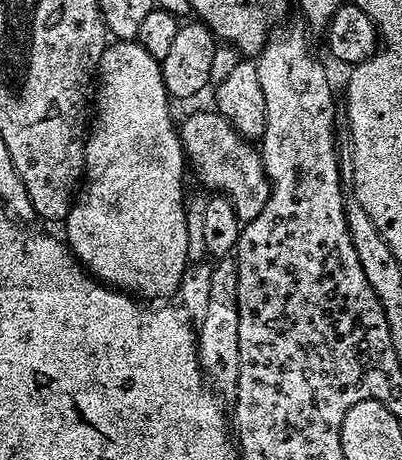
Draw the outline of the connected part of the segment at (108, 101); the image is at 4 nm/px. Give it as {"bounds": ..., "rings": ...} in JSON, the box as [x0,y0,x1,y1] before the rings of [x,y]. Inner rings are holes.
{"bounds":[62,41,190,301],"rings":[[[112,41],[105,47],[100,58],[98,82],[94,87],[94,118],[91,120],[90,130],[87,132],[84,144],[82,186],[69,209],[67,219],[62,223],[62,228],[65,231],[63,234],[66,236],[68,247],[92,278],[99,279],[101,283],[106,283],[109,287],[115,287],[117,291],[123,291],[144,301],[164,301],[167,300],[164,299],[167,295],[175,296],[179,292],[180,279],[183,277],[184,270],[190,263],[186,253],[186,213],[184,212],[186,160],[184,146],[180,144],[180,132],[174,119],[172,123],[171,105],[173,106],[173,104],[170,102],[166,85],[162,81],[160,64],[161,60],[153,57],[138,41]]]}

